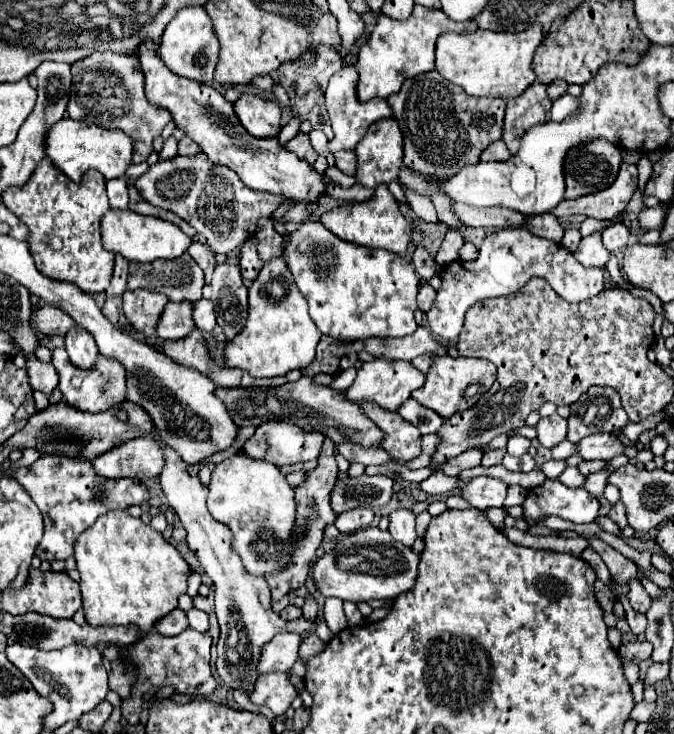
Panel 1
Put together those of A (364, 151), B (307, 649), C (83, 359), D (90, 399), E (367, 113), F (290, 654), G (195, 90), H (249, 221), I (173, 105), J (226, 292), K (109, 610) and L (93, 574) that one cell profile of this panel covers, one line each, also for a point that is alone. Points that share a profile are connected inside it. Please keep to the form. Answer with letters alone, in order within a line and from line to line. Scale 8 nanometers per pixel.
A
B
C
D
E
F
G I
H
J
K L

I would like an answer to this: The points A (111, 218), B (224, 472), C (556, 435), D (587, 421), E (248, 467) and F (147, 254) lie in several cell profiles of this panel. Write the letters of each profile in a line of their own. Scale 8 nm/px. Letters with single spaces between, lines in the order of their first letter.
A F
B E
C
D

